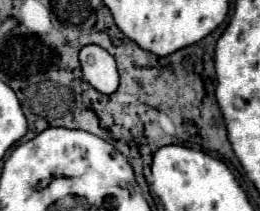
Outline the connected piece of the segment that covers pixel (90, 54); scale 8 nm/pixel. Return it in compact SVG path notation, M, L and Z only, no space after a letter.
M87 45L79 53L83 77L85 81L95 87L99 93L111 95L119 87L119 73L115 59L99 45Z

